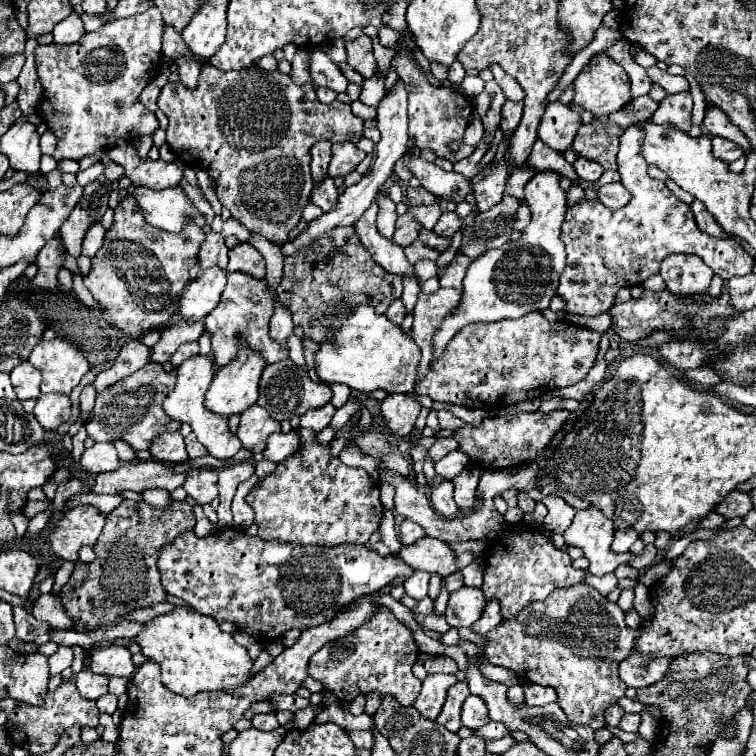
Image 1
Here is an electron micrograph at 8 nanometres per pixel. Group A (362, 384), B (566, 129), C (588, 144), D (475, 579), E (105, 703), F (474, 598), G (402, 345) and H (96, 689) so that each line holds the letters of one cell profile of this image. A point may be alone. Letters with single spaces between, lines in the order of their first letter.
A G
B
C
D
E
F
H

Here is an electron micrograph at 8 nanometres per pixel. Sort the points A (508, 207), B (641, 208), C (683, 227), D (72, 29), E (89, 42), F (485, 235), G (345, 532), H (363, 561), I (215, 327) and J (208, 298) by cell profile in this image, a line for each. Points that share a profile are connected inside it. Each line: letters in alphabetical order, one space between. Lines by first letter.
A F
B C
D
E
G
H
I
J

